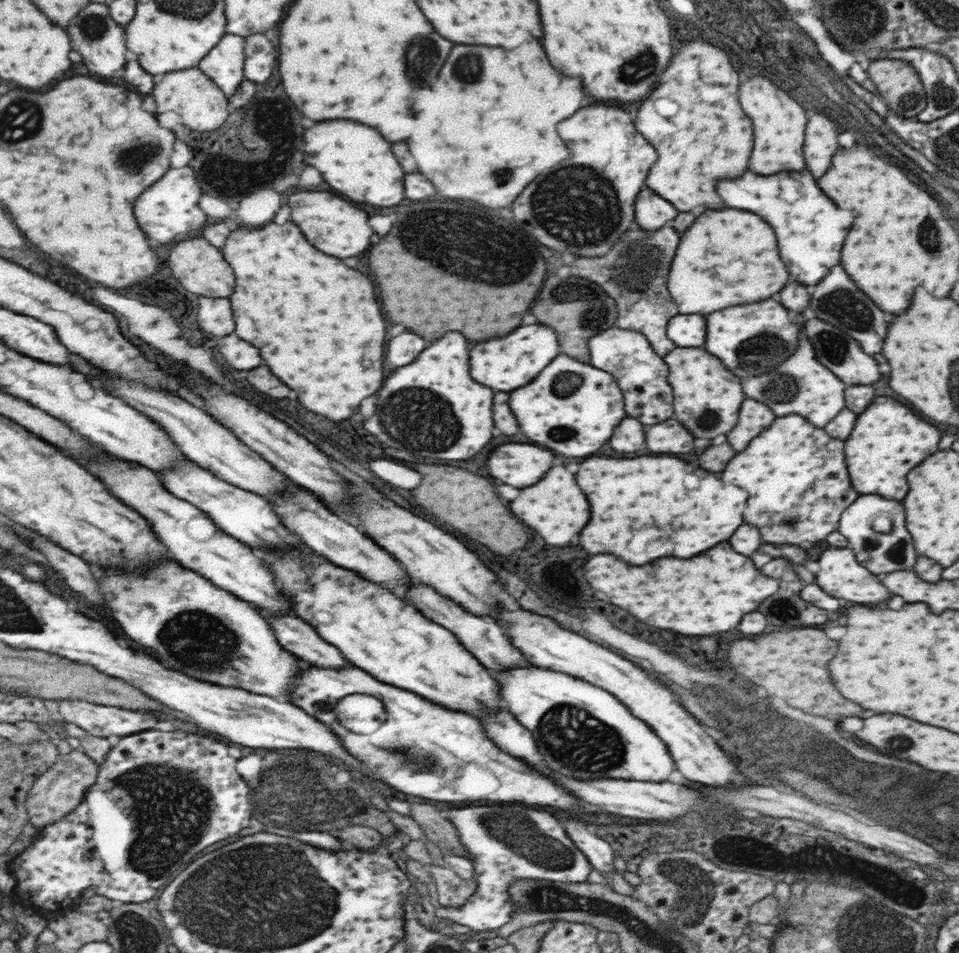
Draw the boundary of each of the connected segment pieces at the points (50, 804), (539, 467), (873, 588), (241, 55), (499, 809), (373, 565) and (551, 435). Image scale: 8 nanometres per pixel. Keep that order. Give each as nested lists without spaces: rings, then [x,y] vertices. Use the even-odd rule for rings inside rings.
[[[71,752],[69,756],[61,756],[61,760],[47,774],[43,774],[29,790],[27,810],[33,828],[45,830],[47,826],[57,824],[65,816],[75,812],[85,802],[89,790],[99,782],[99,772],[99,764],[87,752]]]
[[[529,444],[497,446],[487,460],[489,474],[513,488],[527,488],[535,484],[551,468],[553,454]]]
[[[847,548],[821,552],[817,564],[819,564],[819,572],[815,574],[815,582],[825,594],[829,594],[833,598],[841,598],[841,600],[857,602],[857,604],[875,604],[875,602],[881,602],[881,600],[889,598],[887,588],[881,586],[877,582],[877,578],[873,574],[869,574],[861,564],[857,564],[855,554]]]
[[[227,34],[199,68],[209,74],[227,96],[233,96],[241,88],[241,82],[247,80],[247,38]]]
[[[519,804],[507,806],[477,806],[477,808],[459,808],[447,810],[451,824],[457,828],[461,844],[475,858],[475,882],[477,890],[467,898],[463,906],[445,908],[437,906],[435,916],[445,922],[455,922],[467,926],[475,932],[481,930],[499,930],[513,916],[513,902],[507,894],[507,886],[517,880],[551,880],[551,882],[591,882],[591,860],[579,852],[569,838],[565,836],[559,822],[547,812],[531,810]],[[543,836],[545,836],[545,856],[543,856]],[[511,848],[519,848],[523,856],[513,856]]]
[[[301,490],[297,494],[287,494],[287,498],[277,502],[279,506],[275,506],[277,514],[281,520],[285,520],[285,526],[295,532],[297,536],[303,536],[303,540],[307,542],[307,546],[311,546],[315,552],[323,552],[323,556],[327,556],[331,562],[335,562],[337,566],[343,566],[347,570],[359,570],[359,574],[363,574],[363,578],[367,578],[369,582],[375,582],[379,586],[387,586],[385,590],[393,592],[397,590],[399,594],[411,588],[411,576],[407,574],[407,570],[403,570],[405,566],[391,554],[387,554],[383,548],[379,548],[379,544],[375,544],[367,534],[361,534],[355,524],[349,524],[347,520],[343,520],[339,514],[335,514],[333,510],[327,508],[327,504],[315,496],[309,490]]]
[[[561,354],[531,386],[509,392],[509,408],[529,440],[563,456],[587,456],[607,442],[613,428],[625,418],[623,398],[615,382],[613,374]]]

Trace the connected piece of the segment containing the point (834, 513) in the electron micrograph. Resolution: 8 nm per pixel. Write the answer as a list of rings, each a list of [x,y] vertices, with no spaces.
[[[797,414],[775,418],[775,426],[763,430],[747,450],[727,462],[721,478],[751,494],[747,524],[755,526],[761,540],[769,544],[813,544],[823,540],[829,532],[839,530],[843,510],[857,498],[845,472],[843,442],[829,438]]]

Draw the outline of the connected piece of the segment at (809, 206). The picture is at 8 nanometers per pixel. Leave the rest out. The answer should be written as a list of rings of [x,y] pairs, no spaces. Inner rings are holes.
[[[807,170],[801,174],[771,174],[767,178],[747,172],[735,180],[719,182],[719,194],[723,194],[723,202],[729,208],[759,214],[775,226],[775,234],[779,234],[779,258],[795,282],[805,286],[817,284],[831,266],[839,264],[839,250],[853,216],[847,210],[839,210],[821,194]]]

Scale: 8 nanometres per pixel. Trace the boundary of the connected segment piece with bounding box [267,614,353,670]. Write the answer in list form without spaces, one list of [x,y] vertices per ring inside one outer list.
[[[267,614],[267,620],[275,626],[279,634],[279,642],[283,642],[287,650],[295,652],[297,656],[311,662],[313,666],[323,666],[323,668],[333,668],[333,670],[353,666],[337,646],[325,642],[317,634],[317,630],[305,620],[291,618],[291,616],[281,618],[281,616],[271,616],[271,614]]]

